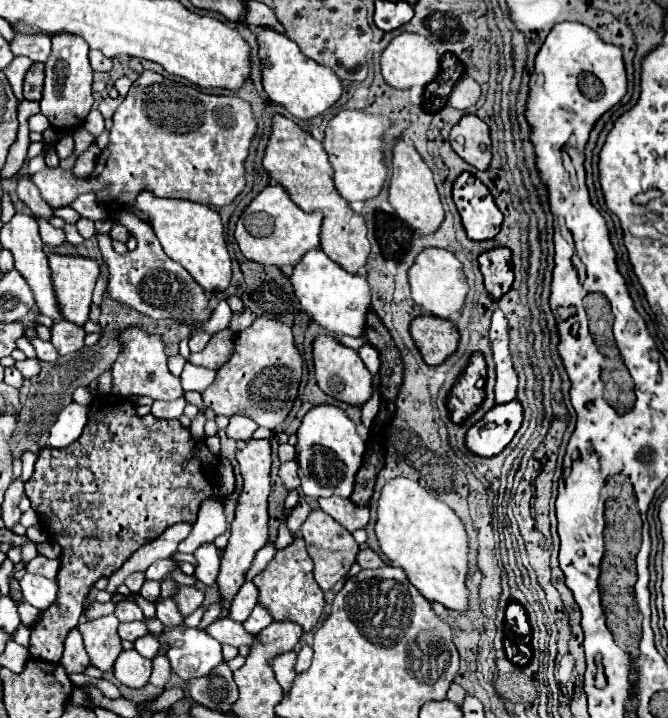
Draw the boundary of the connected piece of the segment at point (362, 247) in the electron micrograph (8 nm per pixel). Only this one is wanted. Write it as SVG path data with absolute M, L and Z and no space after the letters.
M276 113L272 117L272 133L264 151L262 165L270 173L270 177L288 191L290 199L302 211L320 211L324 215L320 247L334 263L338 263L350 273L358 273L358 269L366 263L366 257L370 253L370 243L366 239L366 223L364 217L356 215L348 207L348 203L336 193L332 183L332 167L328 163L328 155L322 143L316 141L304 129L300 129L292 119L286 119L284 115Z

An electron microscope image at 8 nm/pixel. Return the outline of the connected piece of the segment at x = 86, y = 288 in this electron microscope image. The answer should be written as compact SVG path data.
M50 253L48 261L54 291L64 319L76 325L84 325L92 305L94 283L100 273L98 261L92 257L58 255L58 253Z

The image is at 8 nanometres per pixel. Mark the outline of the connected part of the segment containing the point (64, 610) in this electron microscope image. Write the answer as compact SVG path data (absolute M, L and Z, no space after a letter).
M96 395L90 403L88 423L82 435L68 447L44 447L38 455L32 477L26 481L26 497L32 501L32 509L40 515L42 529L48 537L62 547L60 571L56 575L58 597L48 611L30 629L30 655L34 659L58 663L62 655L64 637L72 627L78 625L84 613L84 601L92 585L100 577L110 577L118 571L124 561L138 551L142 545L154 541L174 523L194 523L202 499L216 495L228 497L234 489L234 473L228 461L212 457L206 447L196 449L190 431L180 425L178 419L156 419L152 415L138 417L134 403L118 395Z

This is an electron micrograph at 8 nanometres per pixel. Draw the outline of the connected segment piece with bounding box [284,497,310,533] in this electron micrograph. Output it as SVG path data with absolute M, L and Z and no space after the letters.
M300 497L298 505L288 515L284 515L284 523L290 529L290 533L298 533L300 525L306 521L308 513L310 513L310 505L304 501L304 497Z

